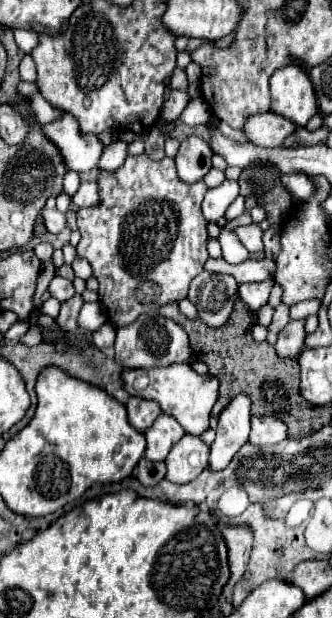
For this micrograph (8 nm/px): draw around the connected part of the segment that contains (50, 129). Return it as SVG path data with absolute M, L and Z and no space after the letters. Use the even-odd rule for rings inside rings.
M64 114L60 120L42 126L42 132L54 140L54 144L62 150L66 158L66 166L78 174L90 172L98 168L100 156L104 152L104 144L96 134L82 134L78 130L78 122Z

